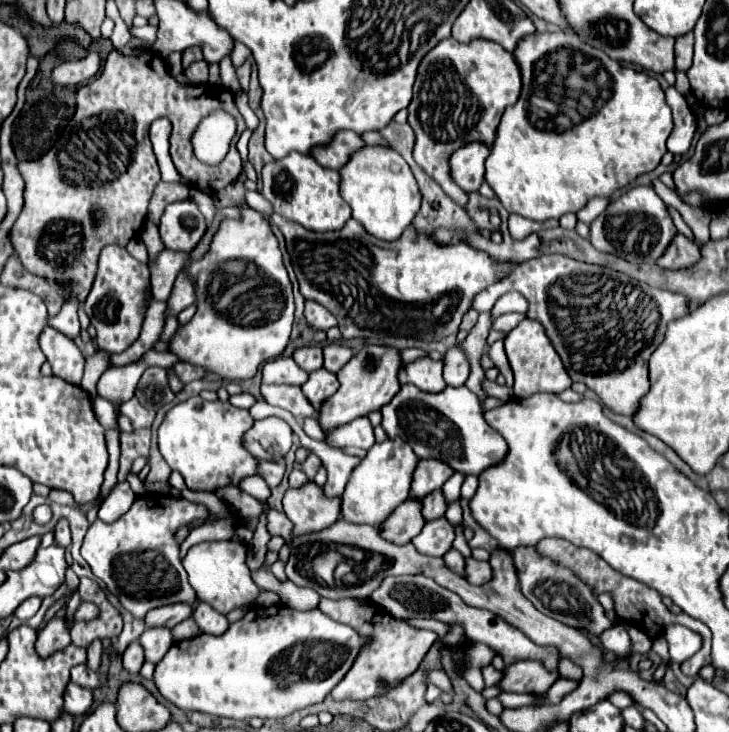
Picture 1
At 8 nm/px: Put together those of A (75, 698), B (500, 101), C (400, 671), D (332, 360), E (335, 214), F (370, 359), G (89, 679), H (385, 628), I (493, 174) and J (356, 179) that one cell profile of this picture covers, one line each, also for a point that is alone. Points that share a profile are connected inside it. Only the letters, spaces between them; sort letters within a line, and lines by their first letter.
A
B
C H
D
E
F
G
I
J

